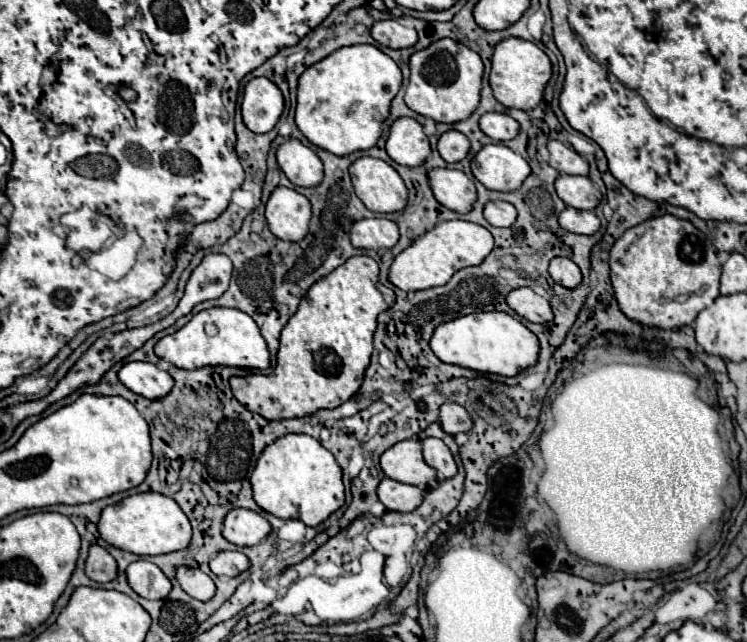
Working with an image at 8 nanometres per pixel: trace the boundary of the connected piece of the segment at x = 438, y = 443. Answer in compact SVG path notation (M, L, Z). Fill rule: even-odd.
M425 438L423 440L423 458L429 466L433 466L439 472L441 480L453 478L457 474L457 464L453 460L451 450L443 444L443 440L437 438Z

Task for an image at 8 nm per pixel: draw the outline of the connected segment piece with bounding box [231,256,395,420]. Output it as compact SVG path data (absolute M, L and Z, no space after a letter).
M353 256L329 276L315 282L307 296L301 300L299 310L291 316L281 332L281 348L273 374L251 374L245 378L231 378L233 396L251 412L261 414L267 420L303 418L323 408L337 408L357 394L365 370L371 362L373 332L377 328L377 316L395 304L395 292L379 282L379 266L369 256Z

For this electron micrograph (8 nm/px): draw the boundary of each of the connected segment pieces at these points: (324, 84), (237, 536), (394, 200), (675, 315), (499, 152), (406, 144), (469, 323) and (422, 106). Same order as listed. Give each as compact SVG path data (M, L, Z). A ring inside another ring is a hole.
M345 46L309 66L299 78L295 124L303 136L335 156L369 150L381 136L389 106L403 82L399 66L377 46Z
M245 508L231 510L223 526L223 536L239 548L259 544L263 538L269 536L269 532L271 524L261 514Z
M361 156L351 164L351 182L355 194L371 212L391 214L407 204L407 188L387 162L379 158Z
M671 214L627 230L611 248L611 282L621 312L639 324L663 330L689 326L719 296L721 262L707 236Z
M503 144L483 146L475 154L471 170L485 188L499 192L515 192L531 174L525 158Z
M399 118L393 122L385 150L393 162L411 168L421 166L431 154L429 138L423 126L413 118Z
M479 312L441 324L431 338L431 350L445 364L455 364L485 374L517 376L525 368L537 364L539 340L517 318L505 312Z
M451 38L437 40L429 48L415 52L409 60L409 66L411 66L411 80L405 92L405 104L413 112L425 118L433 118L435 122L455 124L459 120L467 120L479 106L481 80L485 68L479 54L469 50L467 46Z

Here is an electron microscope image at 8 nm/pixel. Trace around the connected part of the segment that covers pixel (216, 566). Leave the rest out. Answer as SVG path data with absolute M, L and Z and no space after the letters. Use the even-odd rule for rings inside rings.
M235 550L235 552L219 552L217 556L211 558L209 566L211 566L211 572L215 576L235 578L241 572L245 572L251 566L251 562L249 562L249 558L243 552Z

